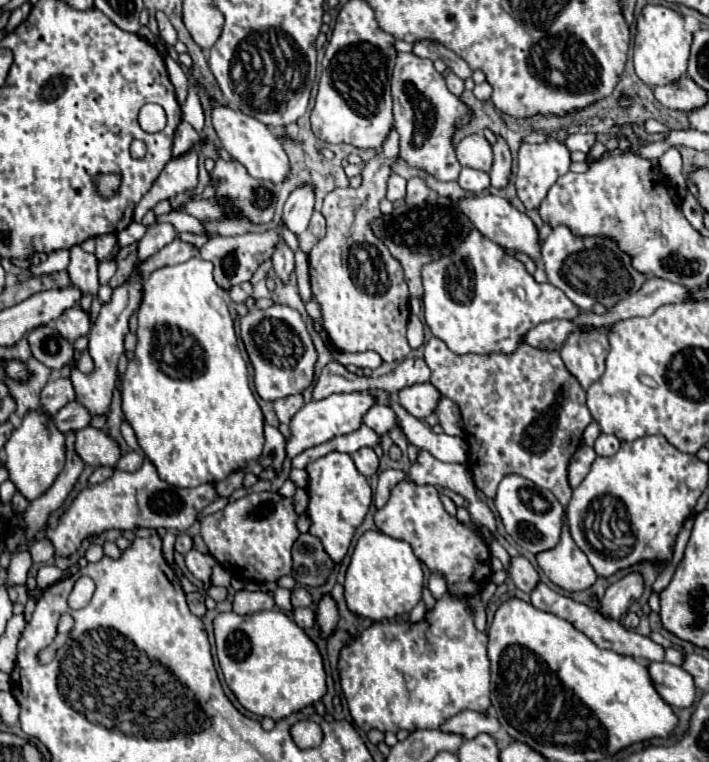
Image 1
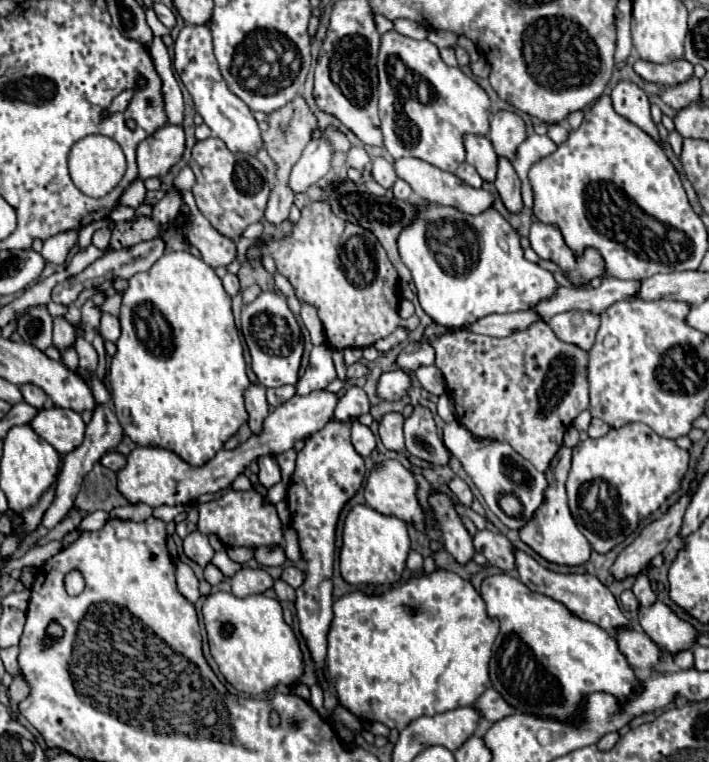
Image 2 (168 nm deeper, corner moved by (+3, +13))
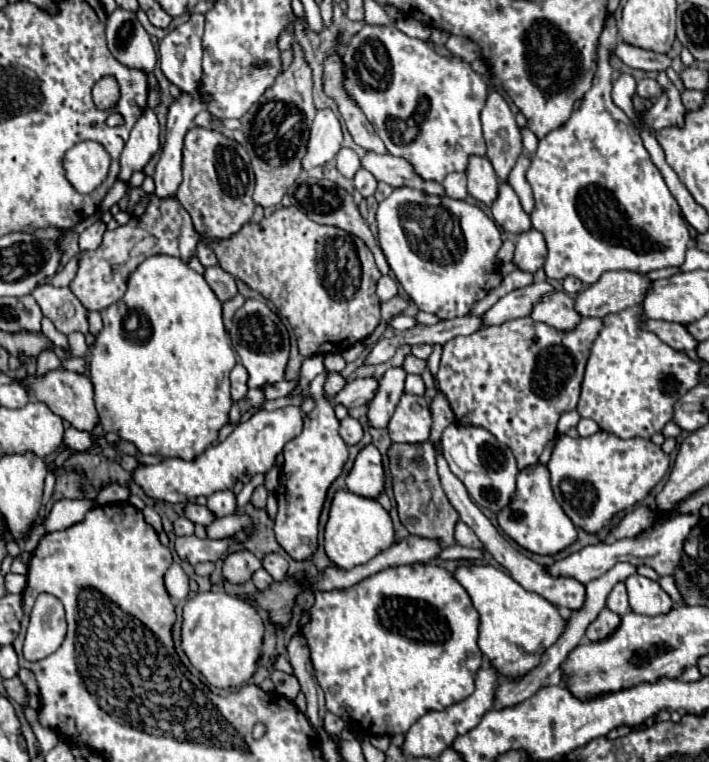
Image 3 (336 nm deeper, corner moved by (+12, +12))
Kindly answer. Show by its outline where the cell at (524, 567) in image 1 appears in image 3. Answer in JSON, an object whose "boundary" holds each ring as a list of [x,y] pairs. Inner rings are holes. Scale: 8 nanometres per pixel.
{"boundary":[[[460,520],[460,522],[456,522],[456,528],[454,528],[454,538],[456,538],[456,542],[458,544],[462,544],[462,546],[468,546],[468,548],[484,548],[482,546],[482,542],[478,540],[478,536]]]}

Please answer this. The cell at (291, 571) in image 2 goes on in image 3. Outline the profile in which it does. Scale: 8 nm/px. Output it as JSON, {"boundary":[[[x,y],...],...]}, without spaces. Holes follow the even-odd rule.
{"boundary":[[[276,552],[268,554],[264,560],[262,560],[262,566],[266,568],[266,572],[274,578],[274,580],[282,580],[288,572],[288,560]]]}

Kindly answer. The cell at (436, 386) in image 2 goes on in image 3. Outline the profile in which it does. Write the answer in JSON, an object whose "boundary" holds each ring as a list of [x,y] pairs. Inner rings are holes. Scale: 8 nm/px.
{"boundary":[[[408,354],[408,356],[404,358],[404,370],[406,370],[408,374],[422,374],[424,368],[426,368],[426,360],[414,358],[412,354]]]}

